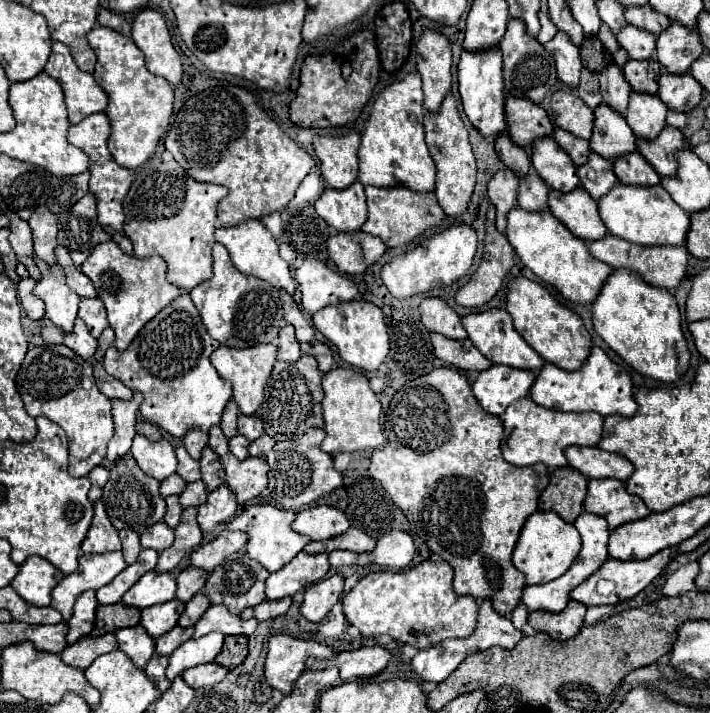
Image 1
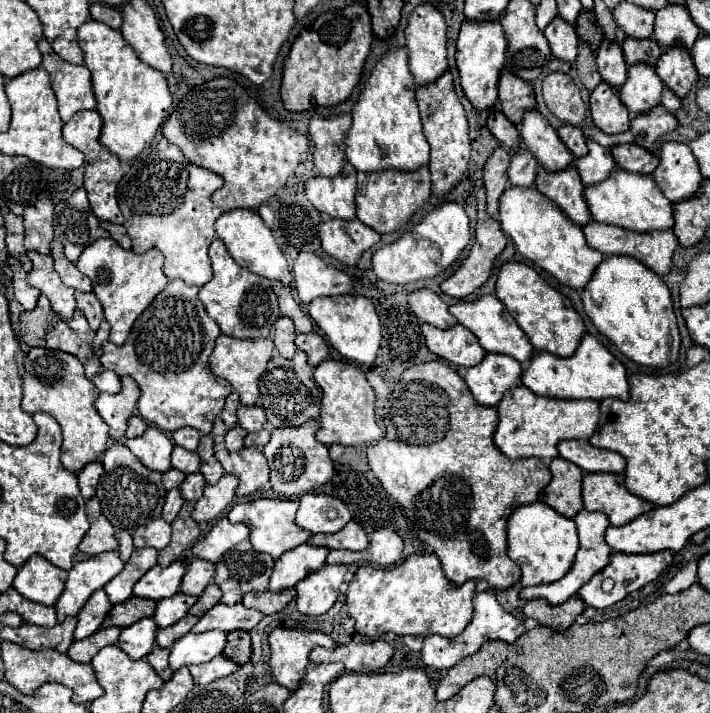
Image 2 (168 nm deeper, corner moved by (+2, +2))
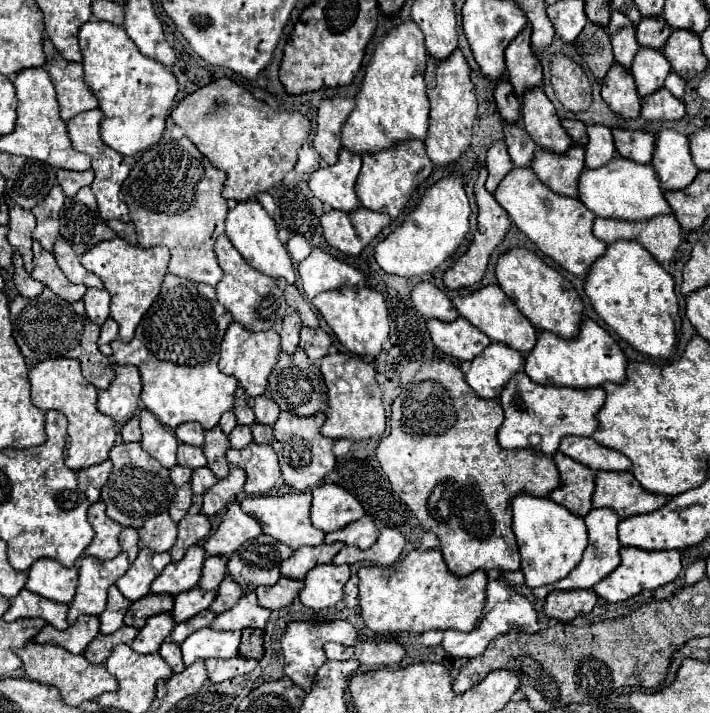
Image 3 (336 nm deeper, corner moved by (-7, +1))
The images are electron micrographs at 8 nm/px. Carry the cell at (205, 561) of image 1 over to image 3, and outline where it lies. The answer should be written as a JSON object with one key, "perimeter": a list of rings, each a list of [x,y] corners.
{"perimeter":[[[232,502],[226,514],[222,516],[218,530],[206,540],[204,550],[210,556],[228,556],[236,552],[246,540],[254,540],[260,534],[262,534],[262,528],[256,522],[256,518],[244,514],[240,510],[240,504]]]}

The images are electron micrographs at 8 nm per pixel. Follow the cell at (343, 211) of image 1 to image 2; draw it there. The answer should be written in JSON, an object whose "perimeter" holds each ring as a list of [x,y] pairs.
{"perimeter":[[[345,163],[341,175],[329,177],[315,177],[305,183],[305,195],[313,203],[319,213],[329,215],[331,219],[355,219],[355,189],[357,189],[357,169],[351,163]]]}

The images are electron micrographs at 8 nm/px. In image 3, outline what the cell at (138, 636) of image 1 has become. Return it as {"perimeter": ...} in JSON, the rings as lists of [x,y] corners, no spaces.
{"perimeter":[[[170,612],[164,614],[156,614],[152,618],[148,618],[146,626],[138,632],[138,638],[132,642],[132,648],[140,654],[152,654],[158,652],[160,644],[170,636],[172,628],[174,628],[174,618]]]}

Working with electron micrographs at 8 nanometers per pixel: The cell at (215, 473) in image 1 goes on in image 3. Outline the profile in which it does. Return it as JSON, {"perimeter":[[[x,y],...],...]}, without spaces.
{"perimeter":[[[214,426],[212,430],[206,430],[206,438],[204,438],[204,454],[208,458],[208,468],[218,476],[224,478],[224,474],[228,474],[230,466],[226,460],[226,450],[230,448],[228,436],[220,430],[220,426]]]}

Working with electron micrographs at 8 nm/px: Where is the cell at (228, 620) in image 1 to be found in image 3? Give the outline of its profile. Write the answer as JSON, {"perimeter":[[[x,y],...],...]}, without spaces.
{"perimeter":[[[244,594],[238,604],[214,618],[210,628],[214,630],[244,630],[244,628],[264,628],[270,612],[260,608],[256,602],[256,594]]]}

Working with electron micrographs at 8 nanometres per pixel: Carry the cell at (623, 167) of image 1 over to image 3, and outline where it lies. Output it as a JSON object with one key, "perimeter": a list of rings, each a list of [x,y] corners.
{"perimeter":[[[612,128],[614,144],[616,150],[634,162],[650,164],[652,152],[654,152],[654,136],[644,130],[622,130],[622,128]]]}

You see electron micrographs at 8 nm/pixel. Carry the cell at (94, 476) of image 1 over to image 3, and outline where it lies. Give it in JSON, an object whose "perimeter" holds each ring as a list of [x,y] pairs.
{"perimeter":[[[106,460],[102,464],[96,464],[92,468],[88,466],[88,468],[82,468],[80,472],[76,472],[78,486],[80,486],[80,490],[86,494],[86,498],[90,502],[98,502],[100,500],[100,490],[108,480],[110,470],[112,470],[112,462]]]}

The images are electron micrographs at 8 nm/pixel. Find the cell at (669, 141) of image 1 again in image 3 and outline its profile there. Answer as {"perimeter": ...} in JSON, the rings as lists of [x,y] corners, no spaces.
{"perimeter":[[[666,88],[656,90],[656,94],[648,94],[642,98],[644,120],[680,120],[684,116],[684,102],[674,98]]]}

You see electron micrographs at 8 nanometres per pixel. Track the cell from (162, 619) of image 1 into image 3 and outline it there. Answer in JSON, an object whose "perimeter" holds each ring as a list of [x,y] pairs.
{"perimeter":[[[192,588],[188,592],[182,592],[176,596],[174,600],[174,608],[172,608],[172,614],[174,614],[174,620],[176,622],[186,622],[190,620],[192,616],[196,616],[198,612],[206,610],[212,600],[214,600],[216,592],[210,592],[210,590],[202,590],[202,588]]]}

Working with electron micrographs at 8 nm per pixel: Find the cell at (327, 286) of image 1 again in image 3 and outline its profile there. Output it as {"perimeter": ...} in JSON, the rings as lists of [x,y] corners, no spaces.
{"perimeter":[[[314,248],[312,254],[298,264],[298,274],[310,300],[320,292],[358,286],[364,280],[364,276],[354,266],[332,256],[330,252],[324,252],[322,248]]]}

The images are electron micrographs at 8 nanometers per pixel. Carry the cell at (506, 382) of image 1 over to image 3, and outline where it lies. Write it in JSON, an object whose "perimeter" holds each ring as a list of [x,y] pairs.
{"perimeter":[[[490,342],[484,352],[470,362],[466,382],[480,398],[498,398],[510,376],[518,372],[522,364],[524,358],[518,350],[502,342]]]}

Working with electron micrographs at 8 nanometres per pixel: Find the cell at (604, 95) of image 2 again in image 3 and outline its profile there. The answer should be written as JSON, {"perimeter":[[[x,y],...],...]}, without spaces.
{"perimeter":[[[616,62],[602,80],[602,98],[618,116],[626,120],[640,116],[640,96],[634,78],[630,70],[616,66]]]}

